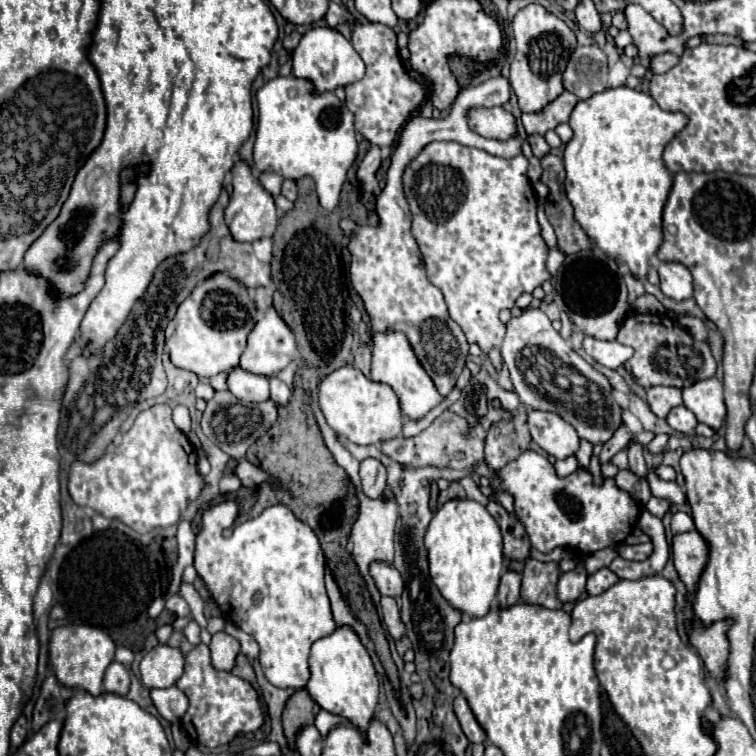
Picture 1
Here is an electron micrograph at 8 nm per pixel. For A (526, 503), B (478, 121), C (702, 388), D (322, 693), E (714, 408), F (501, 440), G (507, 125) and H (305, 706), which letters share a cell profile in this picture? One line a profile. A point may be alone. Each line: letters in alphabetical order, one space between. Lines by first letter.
A
B G
C E
D
F
H

